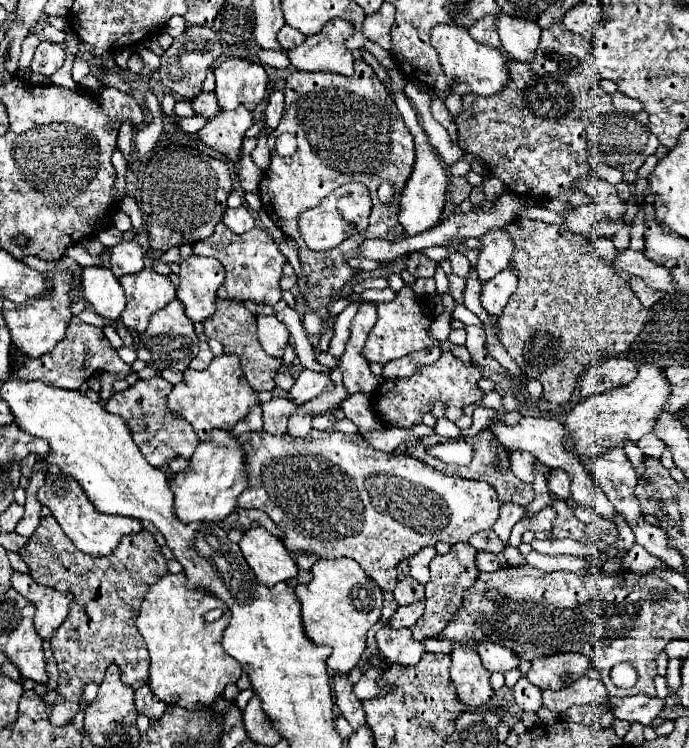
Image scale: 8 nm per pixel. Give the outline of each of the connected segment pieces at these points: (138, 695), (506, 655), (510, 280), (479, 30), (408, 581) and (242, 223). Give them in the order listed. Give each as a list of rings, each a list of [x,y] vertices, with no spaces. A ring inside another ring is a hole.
[[[143,684],[135,692],[135,706],[137,706],[139,714],[145,714],[149,718],[161,718],[163,712],[165,712],[165,708],[167,708],[157,696],[153,696],[149,684]]]
[[[475,642],[475,648],[477,648],[477,654],[481,656],[481,662],[483,666],[489,670],[489,672],[507,672],[507,670],[513,670],[519,666],[519,658],[515,656],[515,652],[511,652],[509,648],[503,648],[495,642]]]
[[[505,268],[503,272],[499,272],[497,276],[493,276],[491,280],[487,280],[487,284],[483,284],[481,290],[481,304],[483,308],[493,314],[499,316],[501,310],[505,308],[509,296],[515,292],[517,288],[517,272],[515,268]]]
[[[487,14],[483,18],[479,18],[471,28],[469,28],[469,34],[483,42],[483,44],[489,44],[489,46],[497,46],[499,48],[499,34],[497,34],[497,28],[495,28],[495,20],[499,16],[497,14]]]
[[[401,562],[401,574],[397,578],[397,586],[395,586],[393,594],[395,594],[395,600],[399,602],[399,606],[411,604],[415,600],[423,600],[423,586],[409,576],[407,562]]]
[[[245,206],[235,208],[235,210],[231,210],[231,208],[225,210],[223,222],[225,222],[235,234],[245,234],[245,232],[249,232],[249,230],[255,226],[255,220],[253,220],[251,212],[249,212]]]

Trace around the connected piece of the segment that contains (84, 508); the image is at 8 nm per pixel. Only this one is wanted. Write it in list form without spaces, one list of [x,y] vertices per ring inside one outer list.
[[[47,474],[45,484],[37,492],[37,500],[51,510],[53,518],[61,524],[63,532],[73,540],[73,544],[81,552],[91,554],[91,556],[107,556],[109,552],[113,552],[117,548],[117,544],[123,536],[137,534],[141,530],[141,522],[135,518],[99,514],[93,508],[93,504],[87,500],[87,496],[83,496],[81,486],[63,474]]]

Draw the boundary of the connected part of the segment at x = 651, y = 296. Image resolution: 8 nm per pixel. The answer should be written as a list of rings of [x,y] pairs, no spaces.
[[[631,280],[631,290],[637,294],[637,298],[641,300],[643,306],[653,306],[655,302],[659,302],[663,298],[663,292],[655,292],[653,288],[647,288],[647,284],[643,284],[641,280]]]

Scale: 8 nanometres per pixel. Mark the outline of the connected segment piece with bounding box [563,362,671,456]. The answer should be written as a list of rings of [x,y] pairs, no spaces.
[[[641,362],[639,374],[635,380],[631,380],[631,384],[583,398],[577,406],[573,406],[573,410],[567,416],[563,416],[563,424],[573,434],[573,448],[577,454],[601,456],[601,448],[621,448],[623,442],[637,442],[641,436],[649,434],[655,426],[655,420],[661,416],[669,396],[671,382],[665,380],[663,368],[651,362]]]

